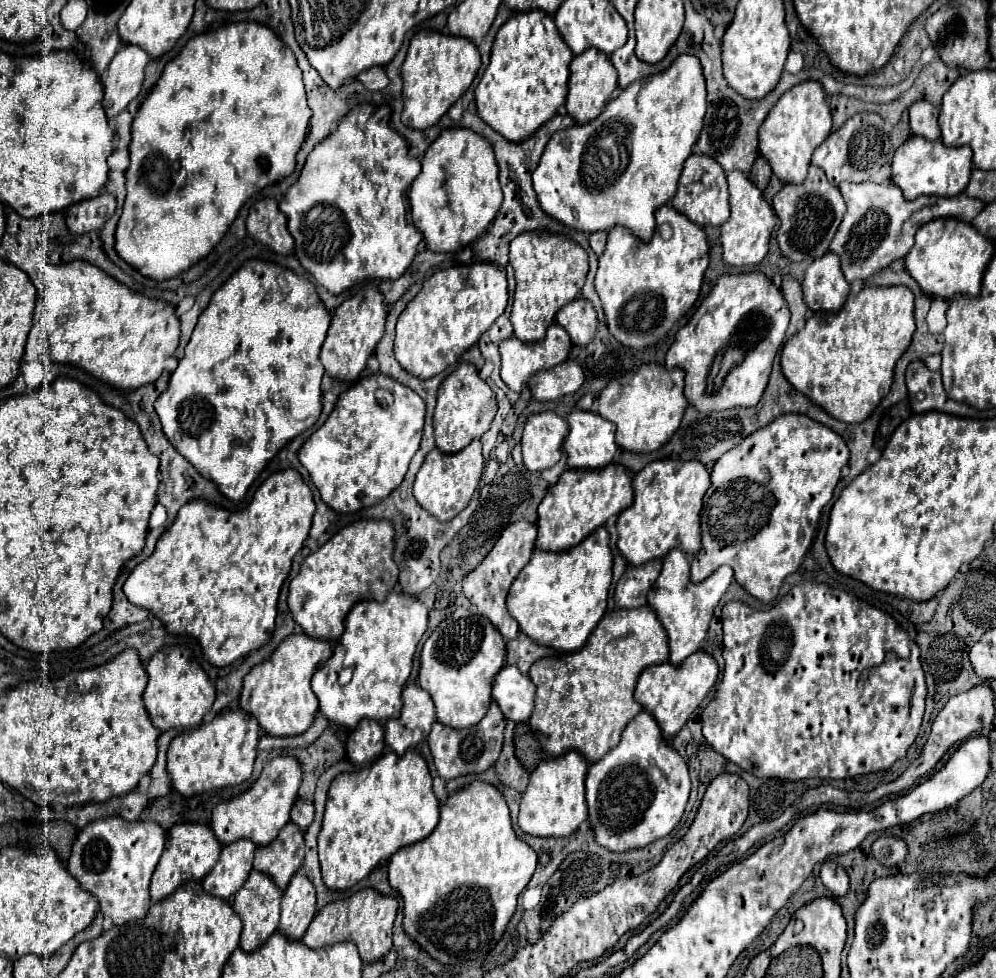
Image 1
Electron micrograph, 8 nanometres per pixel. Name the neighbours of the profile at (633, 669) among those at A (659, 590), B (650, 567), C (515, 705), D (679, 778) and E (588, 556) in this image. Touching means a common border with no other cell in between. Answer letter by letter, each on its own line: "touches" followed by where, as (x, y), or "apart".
A: touches (663, 629)
B: touches (632, 608)
C: touches (535, 695)
D: touches (619, 740)
E: touches (586, 639)

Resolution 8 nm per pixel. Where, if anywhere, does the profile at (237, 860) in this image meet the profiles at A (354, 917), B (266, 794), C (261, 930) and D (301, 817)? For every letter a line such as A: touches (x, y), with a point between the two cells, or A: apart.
A: apart
B: touches (242, 838)
C: touches (242, 885)
D: apart

